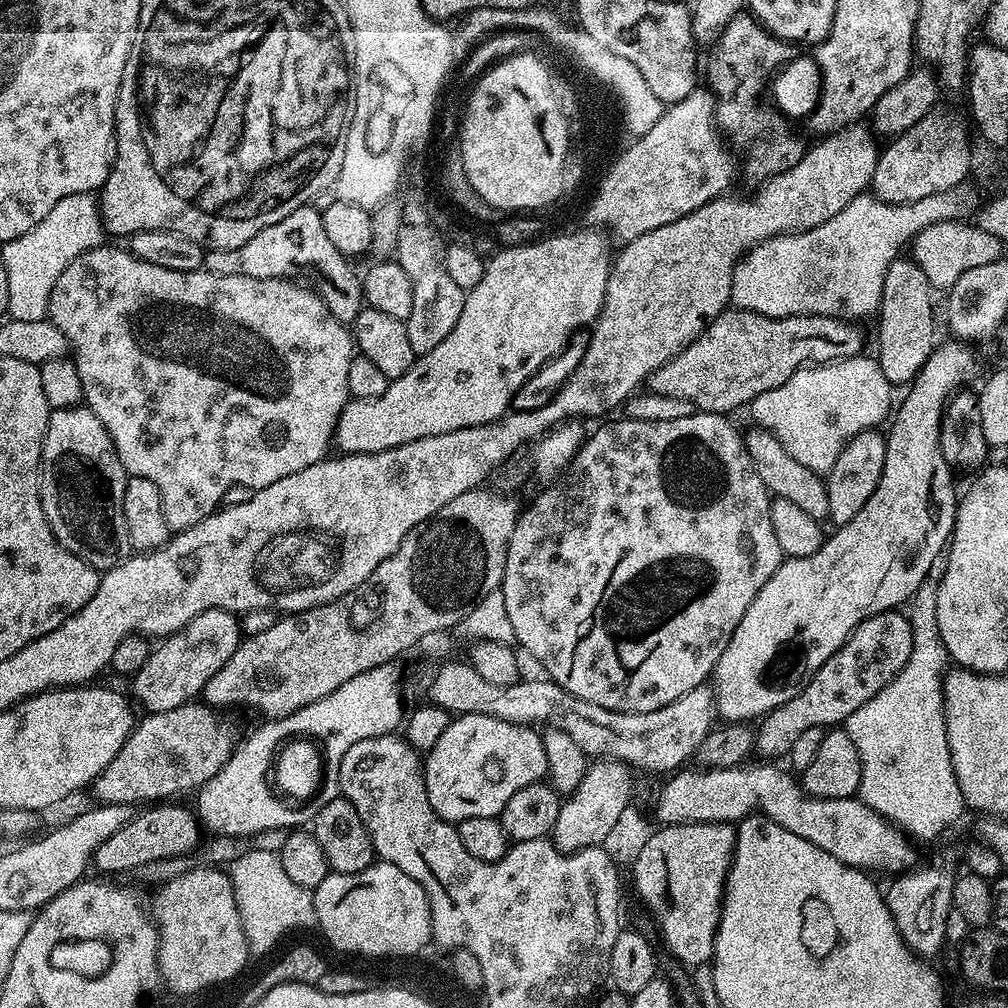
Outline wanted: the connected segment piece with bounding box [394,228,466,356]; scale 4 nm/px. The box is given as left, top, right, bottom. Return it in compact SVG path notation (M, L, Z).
M425 228L404 232L401 236L400 248L394 254L397 264L406 270L406 278L410 278L410 290L414 294L414 306L407 320L410 346L414 346L417 356L426 354L454 330L454 322L458 322L458 314L462 314L465 289L450 278L448 263L444 261L445 241L440 241L441 233L427 232Z

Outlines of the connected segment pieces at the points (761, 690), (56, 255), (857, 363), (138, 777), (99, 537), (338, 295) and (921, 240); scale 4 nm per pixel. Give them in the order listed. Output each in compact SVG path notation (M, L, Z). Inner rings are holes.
M964 342L951 343L937 343L930 354L930 358L924 363L922 370L905 391L909 392L905 394L904 401L901 404L899 401L898 407L895 409L894 415L886 428L886 462L882 466L882 478L878 478L878 486L874 490L874 494L870 494L870 502L866 502L866 506L862 506L862 510L858 510L858 514L854 514L854 518L850 518L850 522L839 525L835 529L836 533L833 536L829 535L813 556L793 556L781 562L778 570L774 570L774 574L770 574L770 582L766 582L766 586L762 586L762 590L758 590L754 602L750 602L750 610L746 610L746 614L742 614L742 622L738 622L738 630L734 630L726 650L722 650L722 658L718 658L716 671L710 677L710 687L714 693L714 712L721 721L752 722L757 718L767 716L778 706L790 702L790 698L797 696L807 686L813 674L848 641L850 634L863 620L874 614L891 612L907 605L913 594L918 590L918 586L922 586L922 582L927 578L928 571L937 567L939 560L936 559L939 556L941 559L942 553L947 549L952 538L952 527L956 521L956 506L958 503L958 491L956 492L955 486L952 485L954 472L953 469L949 468L946 458L942 458L942 450L940 449L940 418L944 415L945 404L957 392L961 391L962 386L967 385L964 383L976 372L976 356L968 349L971 347Z
M91 192L86 194L70 194L70 198L62 198L34 230L26 230L9 244L3 245L2 262L6 266L6 282L8 283L7 315L13 320L22 322L38 322L48 316L50 294L62 278L62 270L91 248L99 248L105 243L104 223L100 220L100 206L97 197Z
M861 354L829 364L810 364L806 368L800 368L790 374L790 378L782 382L782 386L774 386L774 390L758 394L758 398L751 402L750 411L756 419L753 421L767 432L776 435L778 442L782 442L782 446L786 446L786 450L794 454L798 462L802 462L802 466L826 474L834 466L834 462L838 462L838 454L842 454L850 438L854 438L859 432L875 429L889 419L894 408L892 392L894 385L886 378L886 374L882 374L879 359L872 357L871 360L868 354Z
M189 702L174 710L147 713L132 729L110 766L96 777L97 801L144 806L149 802L168 802L180 798L176 796L183 792L200 789L226 766L236 751L236 728L220 720L220 716L217 709L203 702Z
M86 406L57 408L49 415L48 429L46 430L46 438L44 439L44 453L40 459L40 497L42 498L42 510L54 530L58 542L62 542L62 546L66 546L66 550L70 550L75 556L82 558L91 568L107 570L118 566L123 560L133 555L134 549L130 542L130 530L126 530L126 514L122 510L122 498L126 494L128 477L128 473L125 472L122 462L114 450L114 442L110 438L110 434L106 434L106 426L102 426L102 422L98 422L98 418L89 408Z
M311 203L303 204L301 208L294 210L294 214L286 214L282 222L274 222L274 226L266 226L266 230L258 230L258 234L242 242L242 246L234 246L230 250L207 249L204 254L203 271L242 278L292 278L297 275L296 268L301 268L310 279L320 283L318 295L324 299L324 305L330 310L330 314L334 314L334 318L338 318L338 322L342 322L345 326L351 325L358 318L361 308L365 307L362 280L358 272L356 276L355 270L352 269L353 261L342 255L334 246L334 242L330 242L330 237L326 234L323 211L319 207L316 207L317 209L312 207L316 206Z
M959 219L943 220L937 224L926 226L917 232L910 241L910 259L926 274L929 284L936 290L947 290L974 266L986 266L990 262L1001 259L1002 242L994 234L986 234L986 230L976 227L975 223L960 224Z

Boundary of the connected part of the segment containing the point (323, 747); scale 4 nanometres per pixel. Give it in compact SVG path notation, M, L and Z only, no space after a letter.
M284 732L272 752L268 752L268 768L264 768L264 784L274 802L292 812L316 808L316 800L328 788L328 768L332 765L332 756L328 756L328 740L316 736L316 732Z

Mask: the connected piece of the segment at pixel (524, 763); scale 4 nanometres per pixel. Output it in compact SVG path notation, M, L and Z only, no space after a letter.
M486 714L457 715L446 726L442 738L434 742L432 749L426 754L424 765L424 781L430 806L443 820L459 822L466 818L499 817L500 812L522 790L522 786L541 783L548 775L546 750L541 733L535 727L514 722L502 722L502 718L494 718Z

